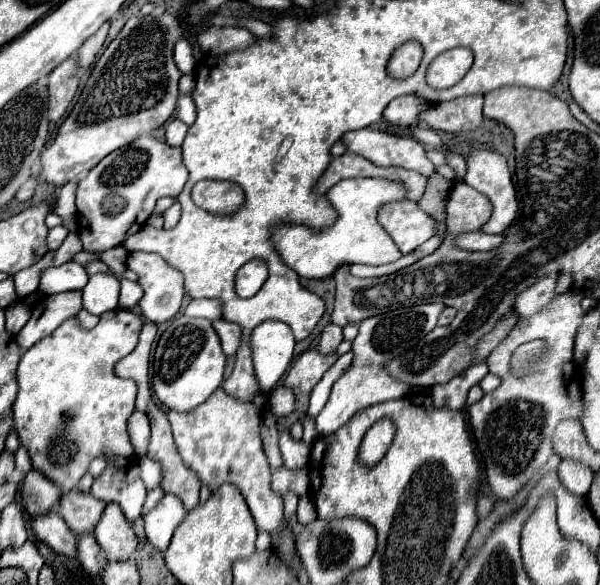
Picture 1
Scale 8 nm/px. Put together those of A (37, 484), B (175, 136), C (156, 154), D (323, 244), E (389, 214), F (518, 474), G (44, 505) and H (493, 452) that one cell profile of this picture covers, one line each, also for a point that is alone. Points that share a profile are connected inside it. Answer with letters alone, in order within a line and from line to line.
A G
B
C
D
E
F H

